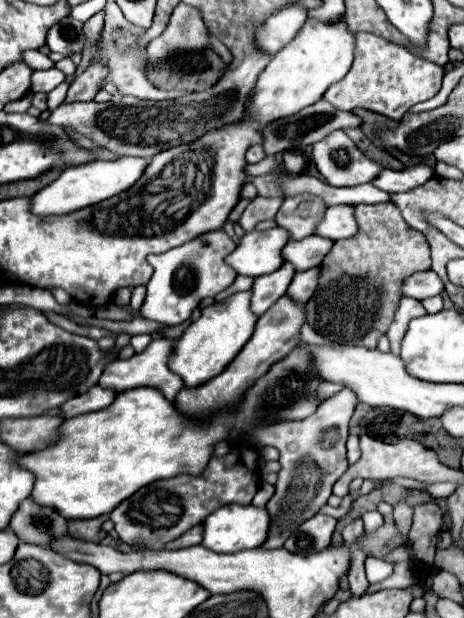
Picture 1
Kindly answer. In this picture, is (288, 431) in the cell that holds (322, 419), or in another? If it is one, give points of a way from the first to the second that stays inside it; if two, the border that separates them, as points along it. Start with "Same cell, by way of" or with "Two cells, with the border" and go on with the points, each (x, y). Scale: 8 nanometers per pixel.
Same cell, by way of (300, 438)

